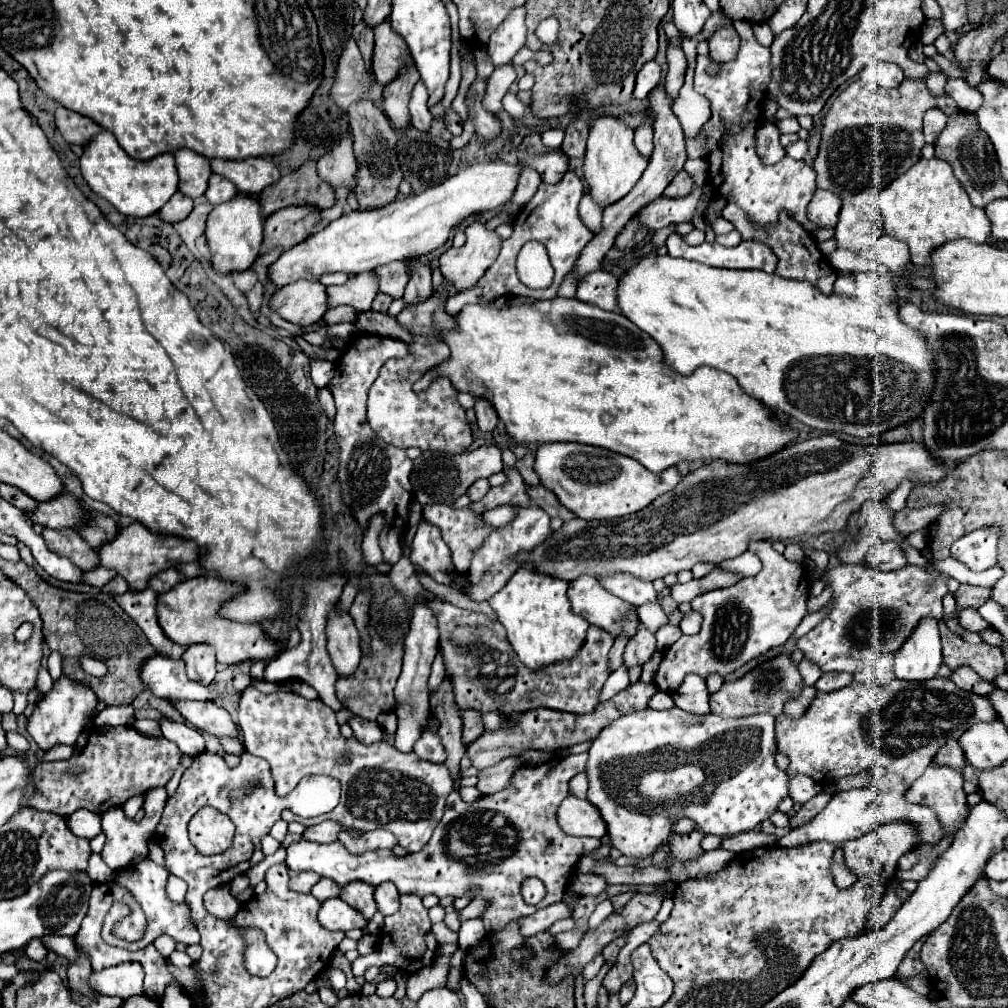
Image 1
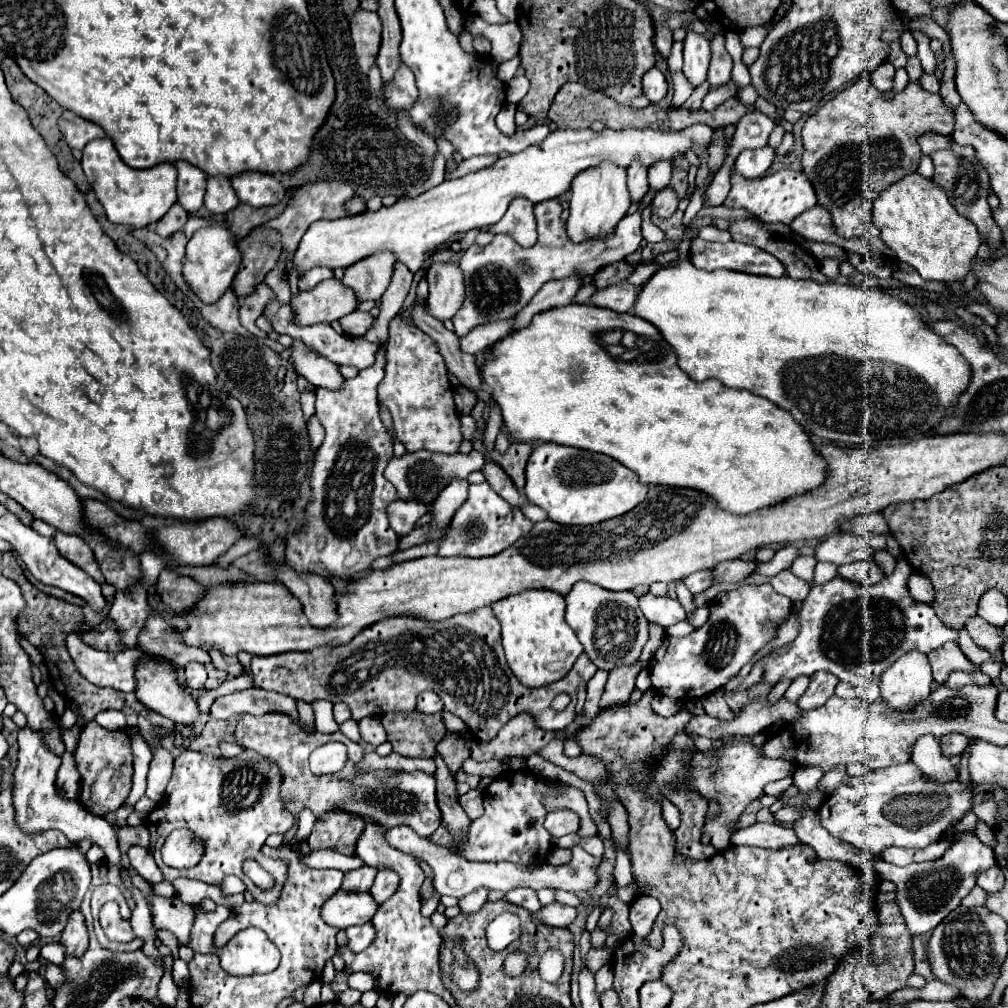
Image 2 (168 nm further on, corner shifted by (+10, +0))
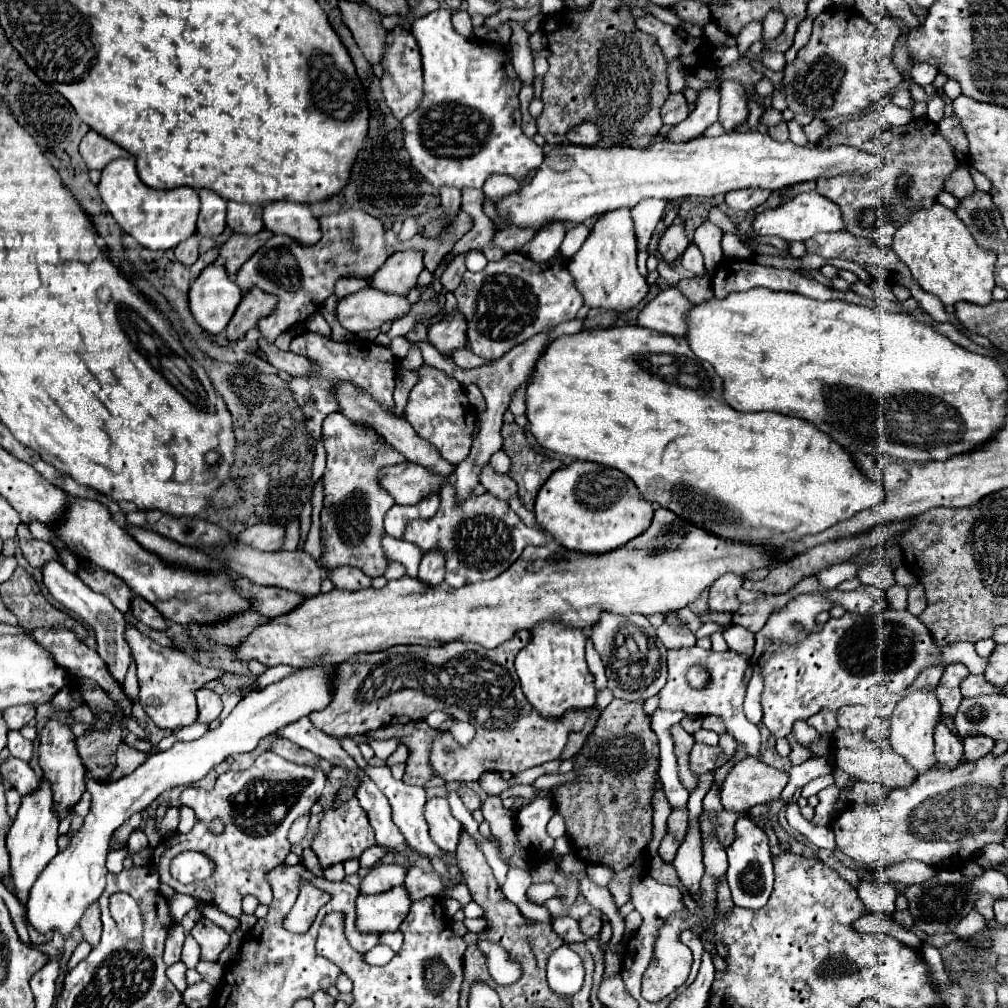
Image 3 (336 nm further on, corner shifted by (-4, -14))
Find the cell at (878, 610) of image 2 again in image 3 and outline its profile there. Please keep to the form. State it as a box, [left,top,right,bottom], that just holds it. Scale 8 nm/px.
[762,609,986,737]

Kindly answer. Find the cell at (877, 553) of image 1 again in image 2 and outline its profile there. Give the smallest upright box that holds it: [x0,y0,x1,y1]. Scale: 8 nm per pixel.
[838,561,882,585]

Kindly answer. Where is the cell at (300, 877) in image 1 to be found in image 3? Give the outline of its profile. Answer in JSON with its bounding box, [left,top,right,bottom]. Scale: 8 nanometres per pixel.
[360,863,406,895]

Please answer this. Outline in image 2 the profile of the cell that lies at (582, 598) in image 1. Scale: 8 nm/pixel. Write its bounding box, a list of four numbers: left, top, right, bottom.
[566,581,648,671]

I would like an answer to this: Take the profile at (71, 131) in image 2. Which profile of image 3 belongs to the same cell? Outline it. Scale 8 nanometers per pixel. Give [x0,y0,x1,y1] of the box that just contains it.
[80,131,130,169]

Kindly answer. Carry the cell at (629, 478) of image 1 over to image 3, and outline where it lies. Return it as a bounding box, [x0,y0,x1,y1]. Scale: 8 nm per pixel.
[536,461,652,553]

